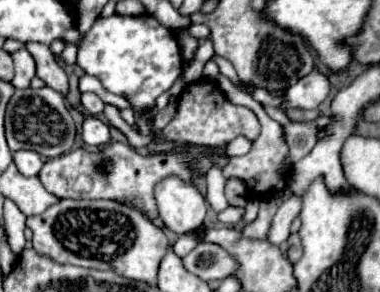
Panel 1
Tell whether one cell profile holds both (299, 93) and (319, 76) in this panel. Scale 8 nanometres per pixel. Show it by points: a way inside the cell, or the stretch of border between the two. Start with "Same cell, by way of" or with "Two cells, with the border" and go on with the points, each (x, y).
Same cell, by way of (300, 99)

